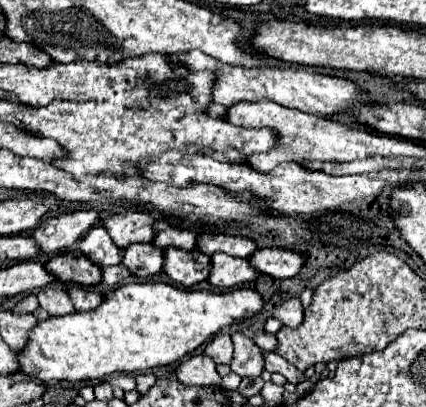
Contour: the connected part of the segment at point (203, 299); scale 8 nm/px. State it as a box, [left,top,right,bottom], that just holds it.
[19,284,265,384]

